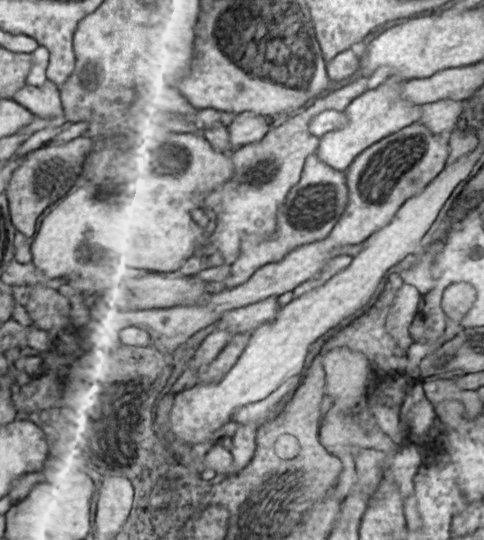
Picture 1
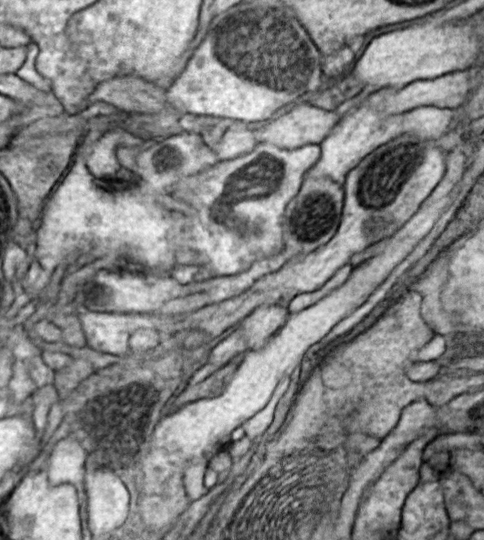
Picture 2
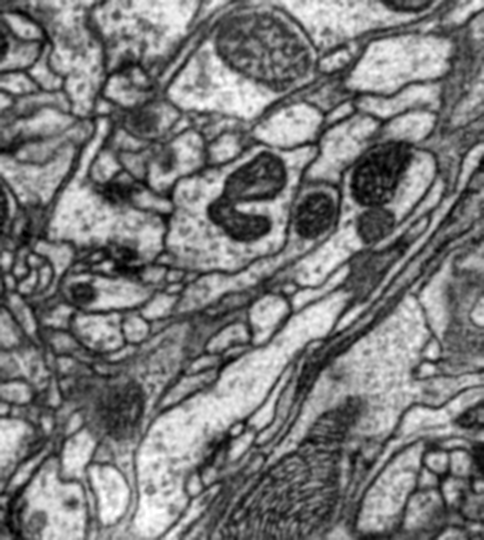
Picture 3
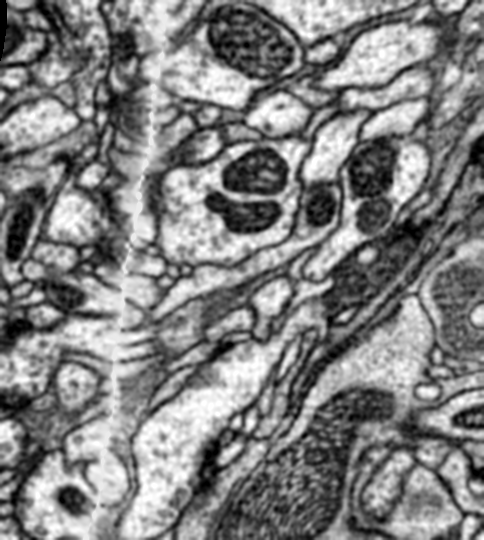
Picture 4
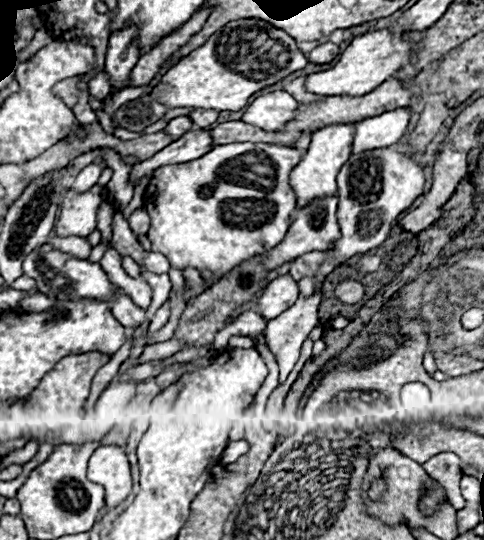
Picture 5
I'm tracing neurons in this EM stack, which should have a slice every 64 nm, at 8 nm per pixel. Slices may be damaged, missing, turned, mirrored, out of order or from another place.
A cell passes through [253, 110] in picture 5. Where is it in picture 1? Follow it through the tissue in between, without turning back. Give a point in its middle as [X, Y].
[327, 122]

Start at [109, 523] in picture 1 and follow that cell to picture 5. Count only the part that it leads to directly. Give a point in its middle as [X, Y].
[108, 466]

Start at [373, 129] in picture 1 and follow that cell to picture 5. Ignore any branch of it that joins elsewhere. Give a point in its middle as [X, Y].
[317, 177]

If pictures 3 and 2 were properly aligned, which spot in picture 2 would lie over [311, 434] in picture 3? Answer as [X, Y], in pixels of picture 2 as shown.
[308, 433]

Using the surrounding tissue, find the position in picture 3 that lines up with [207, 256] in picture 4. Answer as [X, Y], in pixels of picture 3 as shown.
[209, 265]

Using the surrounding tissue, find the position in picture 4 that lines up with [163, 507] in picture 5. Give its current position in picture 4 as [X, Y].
[157, 505]

